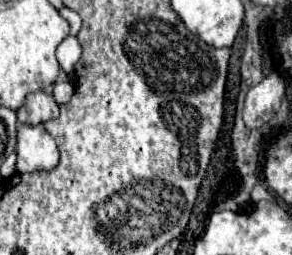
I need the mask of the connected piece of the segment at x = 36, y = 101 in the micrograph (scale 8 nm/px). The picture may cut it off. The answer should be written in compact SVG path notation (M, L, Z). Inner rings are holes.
M37 91L27 97L25 105L17 111L17 117L23 125L41 125L59 117L59 105L45 91Z

